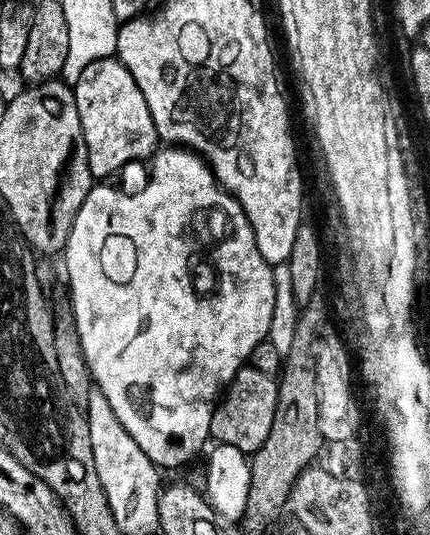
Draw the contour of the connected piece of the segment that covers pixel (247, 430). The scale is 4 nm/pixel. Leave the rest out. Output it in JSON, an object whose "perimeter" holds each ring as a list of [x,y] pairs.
{"perimeter":[[[243,365],[234,374],[233,381],[215,406],[212,421],[209,423],[211,438],[217,444],[232,445],[242,453],[254,454],[268,437],[272,421],[275,420],[277,400],[277,380],[252,366]]]}

